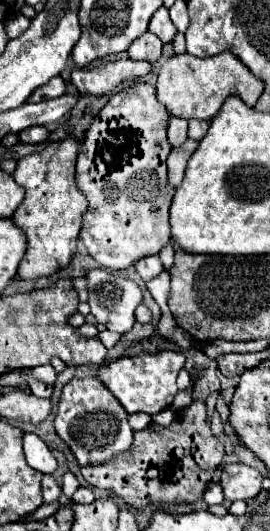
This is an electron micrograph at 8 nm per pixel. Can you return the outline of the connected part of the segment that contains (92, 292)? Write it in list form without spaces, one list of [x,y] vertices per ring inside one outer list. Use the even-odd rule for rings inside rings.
[[[89,269],[85,275],[85,281],[89,291],[87,303],[97,323],[103,323],[109,331],[127,333],[135,323],[135,307],[141,303],[141,289],[137,287],[137,283],[109,269]]]

